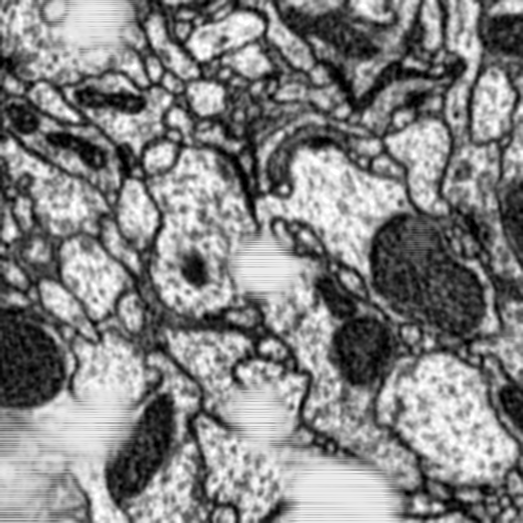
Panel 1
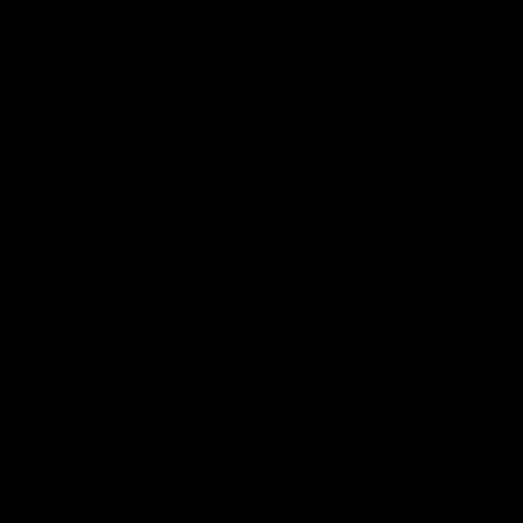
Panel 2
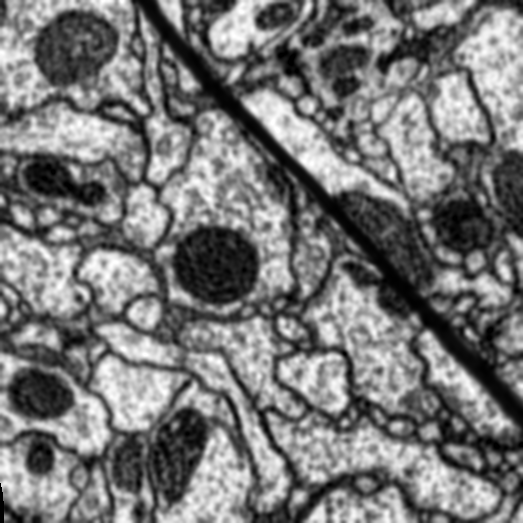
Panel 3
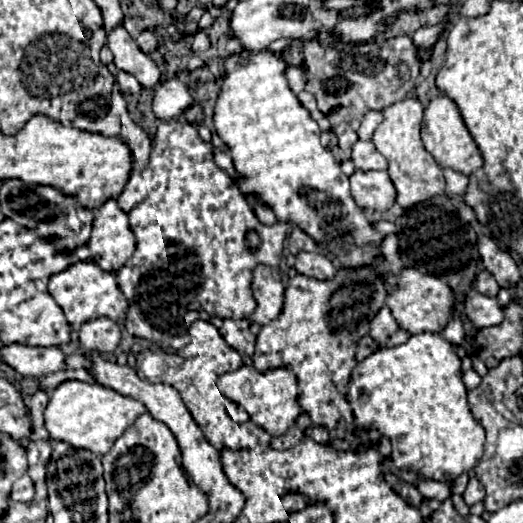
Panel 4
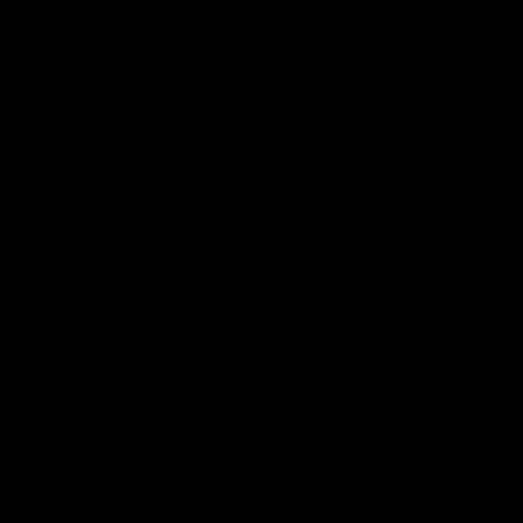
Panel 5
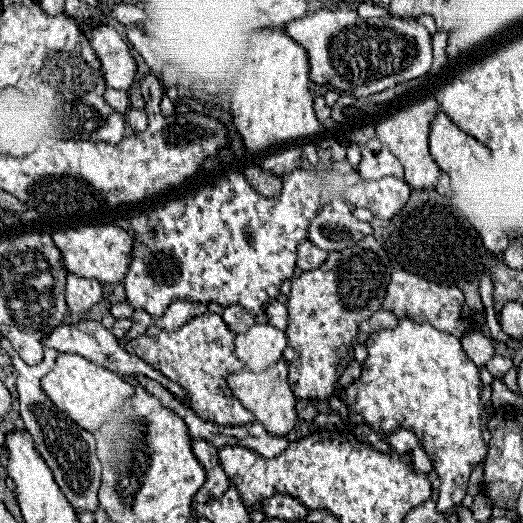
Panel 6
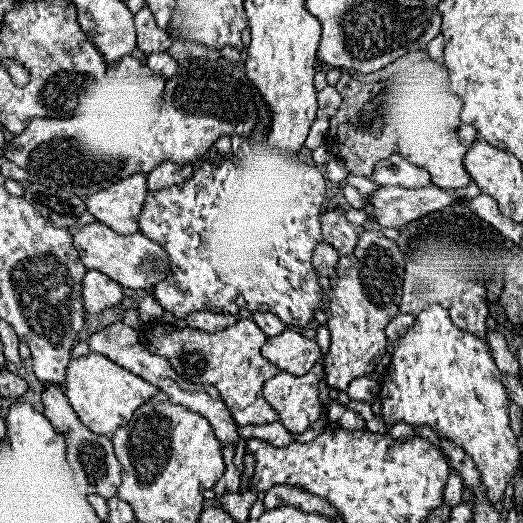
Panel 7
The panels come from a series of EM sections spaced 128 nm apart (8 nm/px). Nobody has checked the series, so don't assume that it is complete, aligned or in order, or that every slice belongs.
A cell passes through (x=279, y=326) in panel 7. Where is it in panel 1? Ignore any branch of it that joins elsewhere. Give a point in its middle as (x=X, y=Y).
(x=269, y=346)

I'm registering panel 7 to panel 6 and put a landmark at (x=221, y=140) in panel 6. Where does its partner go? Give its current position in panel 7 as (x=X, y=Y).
(x=228, y=104)

